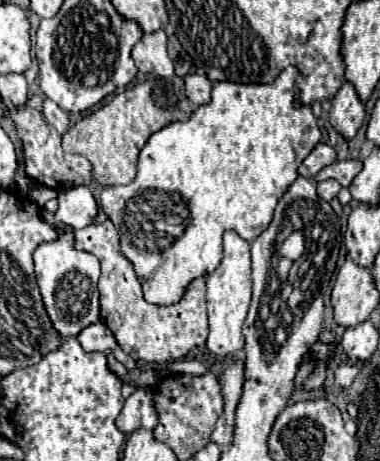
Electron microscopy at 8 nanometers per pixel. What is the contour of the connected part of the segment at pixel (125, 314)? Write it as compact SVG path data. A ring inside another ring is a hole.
M91 223L85 229L75 231L75 247L79 251L93 253L101 263L101 319L113 331L121 349L135 361L169 363L183 359L193 347L207 341L207 307L205 307L205 279L199 277L191 283L183 299L169 307L151 305L143 299L141 283L133 271L133 265L119 251L119 235L113 223Z

